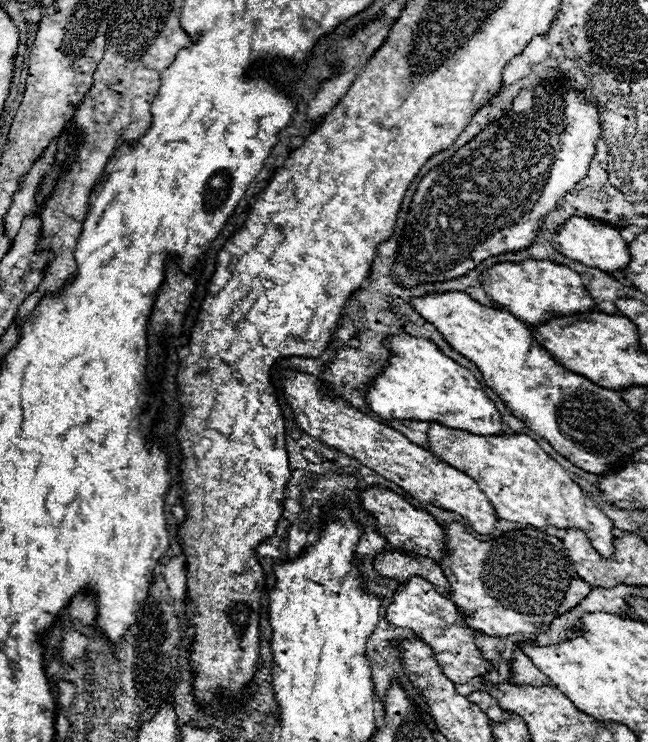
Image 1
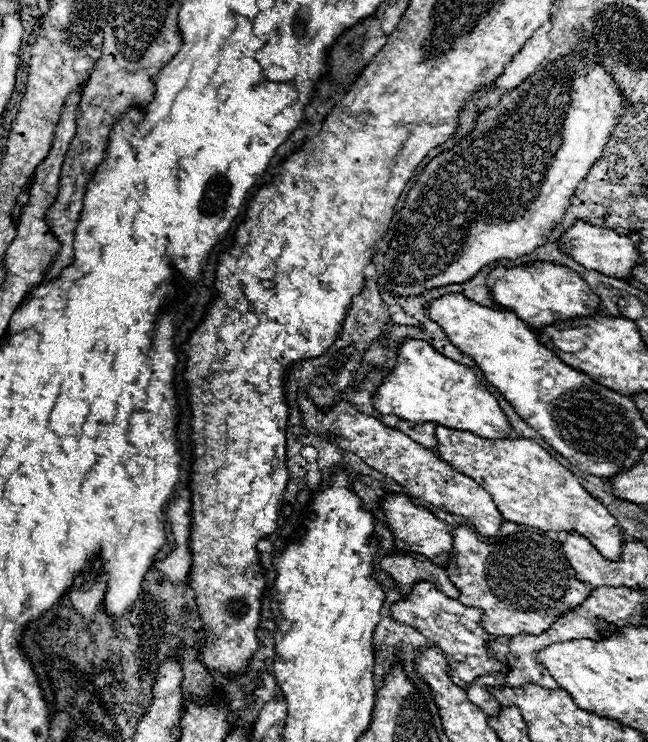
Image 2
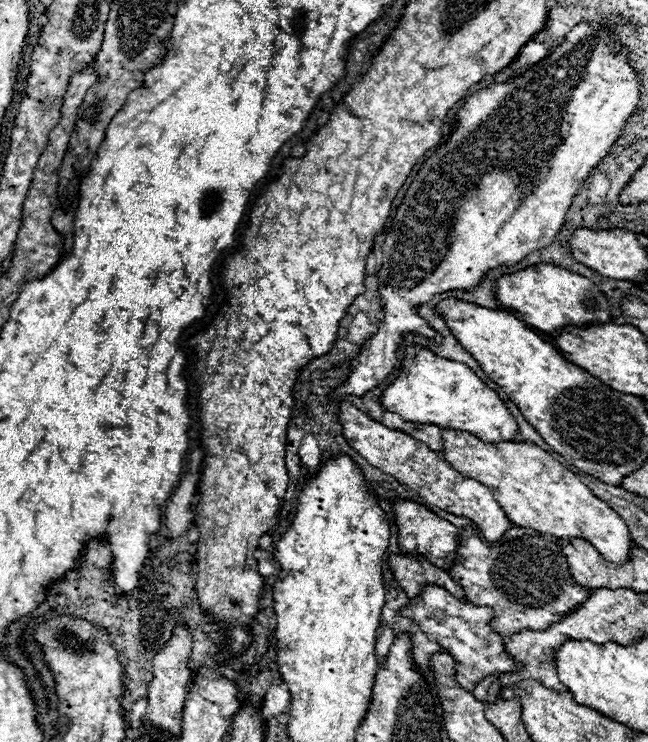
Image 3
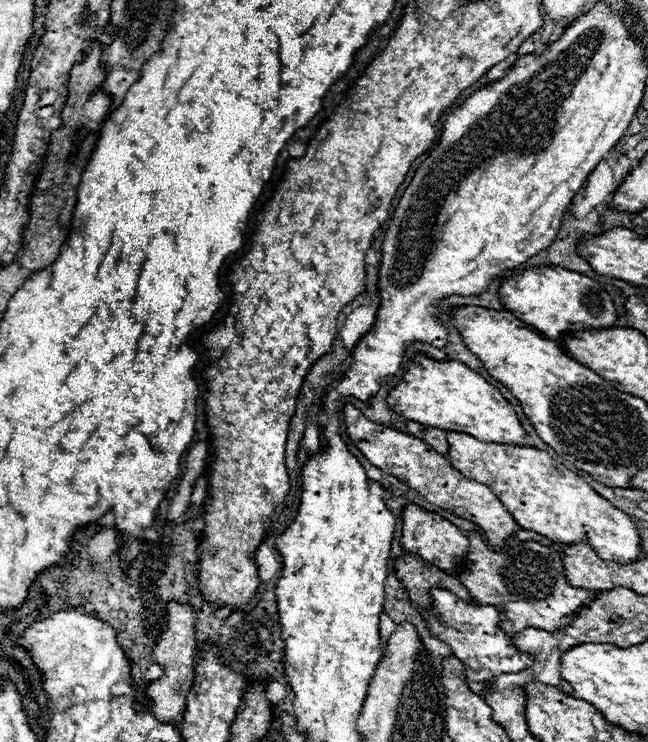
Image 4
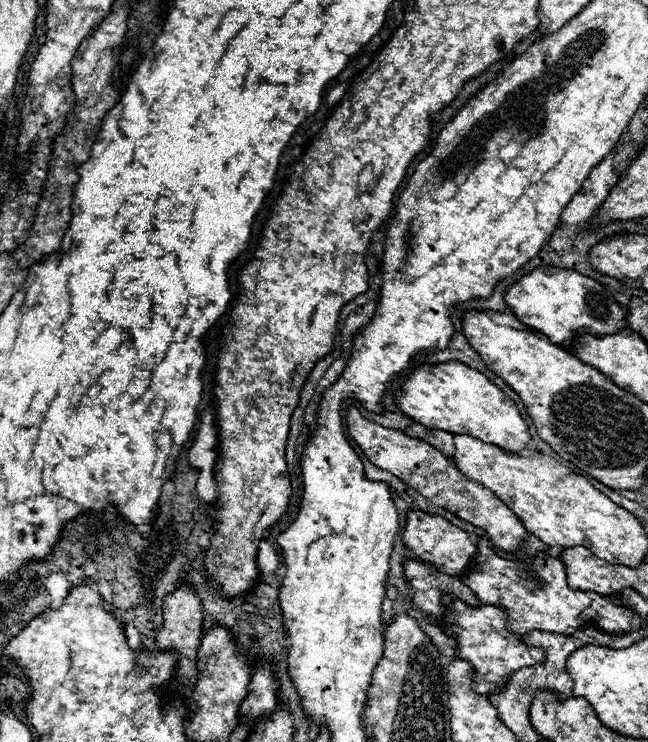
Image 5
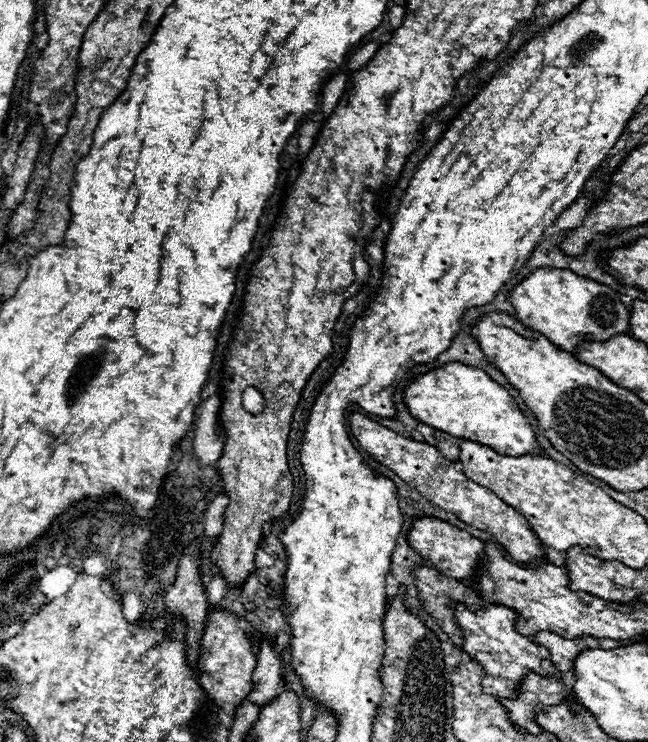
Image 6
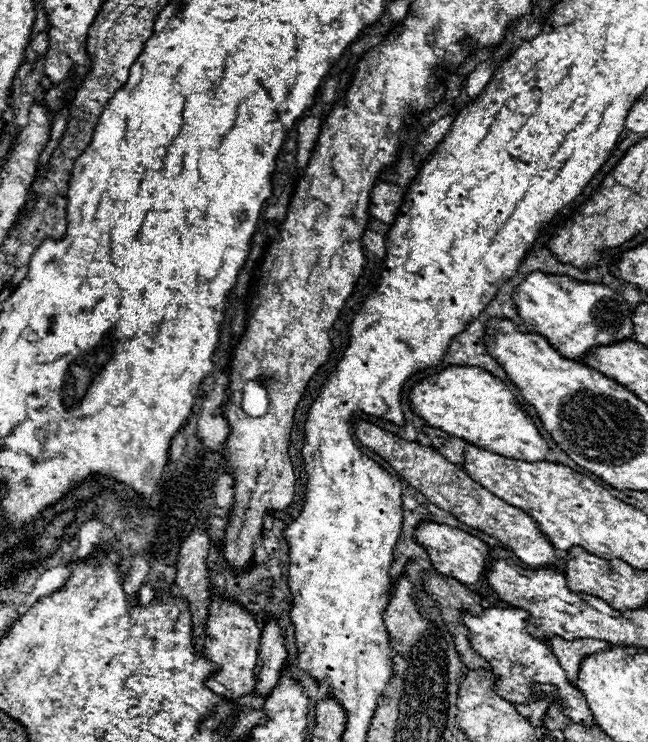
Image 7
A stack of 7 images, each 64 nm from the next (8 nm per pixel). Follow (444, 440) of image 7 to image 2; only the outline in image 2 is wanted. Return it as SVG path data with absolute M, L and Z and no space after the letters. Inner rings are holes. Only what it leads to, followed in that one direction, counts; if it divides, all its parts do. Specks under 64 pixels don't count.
M400 420L396 424L396 428L400 432L404 432L406 436L410 436L412 440L416 440L418 444L434 450L436 448L436 438L434 438L434 424L414 424L408 420Z

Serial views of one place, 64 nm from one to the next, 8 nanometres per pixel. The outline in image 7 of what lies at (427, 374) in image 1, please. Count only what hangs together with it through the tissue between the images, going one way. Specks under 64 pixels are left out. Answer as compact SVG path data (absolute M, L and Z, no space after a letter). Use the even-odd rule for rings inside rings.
M448 366L434 378L420 380L410 390L412 410L432 428L444 428L452 436L460 436L468 444L488 448L500 456L518 460L544 460L548 444L520 408L514 394L492 374L474 366Z

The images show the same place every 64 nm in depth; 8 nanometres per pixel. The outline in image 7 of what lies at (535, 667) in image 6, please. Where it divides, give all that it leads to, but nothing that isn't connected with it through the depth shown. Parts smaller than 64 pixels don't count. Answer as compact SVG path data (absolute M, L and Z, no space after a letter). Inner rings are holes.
M486 608L480 616L472 616L468 612L462 612L464 626L468 628L468 640L470 646L476 648L476 652L490 664L492 674L498 676L494 682L494 690L508 702L514 704L528 704L532 698L532 684L544 682L554 684L558 688L558 702L568 708L568 718L584 724L594 724L594 716L582 698L582 694L572 686L566 678L564 668L558 664L556 656L548 648L544 640L532 638L526 632L528 612L518 608Z

